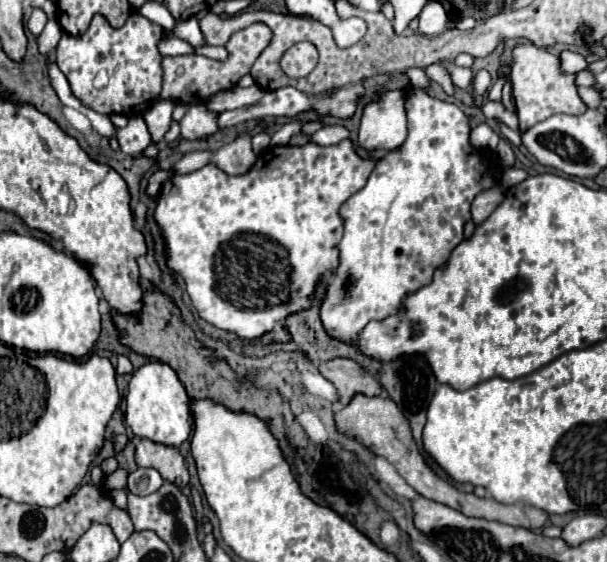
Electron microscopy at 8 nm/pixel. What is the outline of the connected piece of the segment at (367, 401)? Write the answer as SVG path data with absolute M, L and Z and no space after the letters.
M357 394L351 404L347 404L339 414L335 414L335 422L337 428L341 432L345 432L347 436L357 436L363 440L363 444L379 454L385 456L395 468L397 472L403 476L403 480L415 488L421 496L445 504L465 516L473 516L473 518L485 518L485 520L495 520L495 522L503 522L503 524L511 524L511 526L521 526L521 528L529 528L529 530L537 530L543 528L549 522L549 514L545 510L527 506L527 504L511 504L511 506L503 506L493 498L477 498L475 494L465 494L459 492L455 486L451 486L449 482L445 482L441 476L437 476L425 462L425 458L419 452L417 442L413 440L411 434L411 424L405 418L405 414L401 412L401 408L391 400L391 398L383 398L383 396L363 396Z

